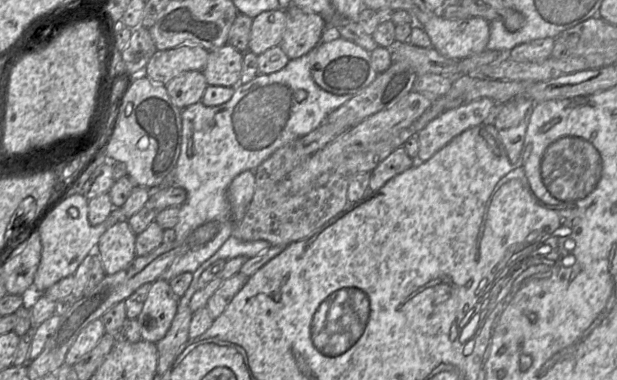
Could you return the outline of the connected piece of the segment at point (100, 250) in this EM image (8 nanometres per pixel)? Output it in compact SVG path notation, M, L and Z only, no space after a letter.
M128 221L111 226L99 239L95 253L99 255L106 275L113 275L127 267L136 257L136 234Z

